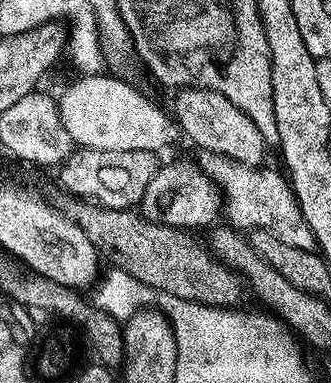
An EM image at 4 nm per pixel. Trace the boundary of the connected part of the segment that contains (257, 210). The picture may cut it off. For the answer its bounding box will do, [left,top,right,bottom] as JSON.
[214,162,311,248]

